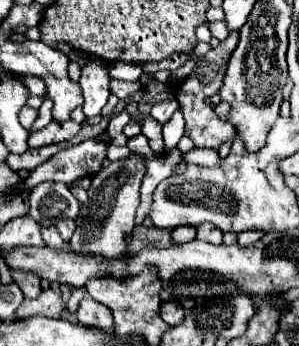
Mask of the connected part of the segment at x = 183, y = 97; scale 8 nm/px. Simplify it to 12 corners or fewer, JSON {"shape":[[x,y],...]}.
{"shape":[[233,32],[197,60],[177,90],[185,134],[219,148],[235,130],[205,98],[223,86],[227,60],[239,42]]}

